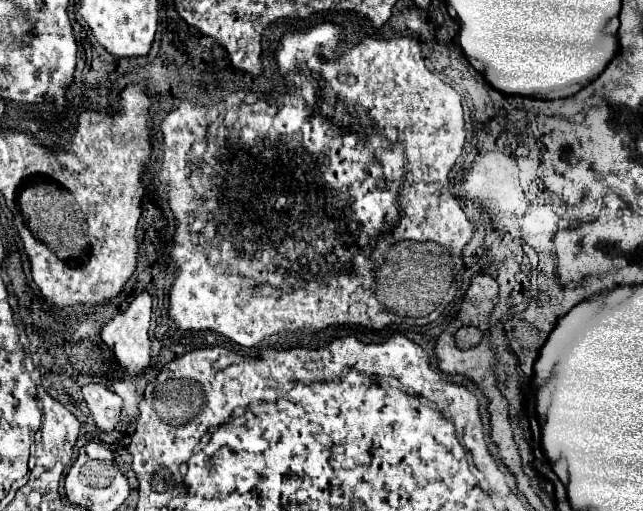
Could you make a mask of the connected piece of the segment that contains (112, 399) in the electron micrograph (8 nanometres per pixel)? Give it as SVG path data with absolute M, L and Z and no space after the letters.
M89 384L83 388L83 398L93 416L95 426L103 432L111 432L119 422L119 412L123 402L121 396L117 396L115 392L109 392L101 384Z

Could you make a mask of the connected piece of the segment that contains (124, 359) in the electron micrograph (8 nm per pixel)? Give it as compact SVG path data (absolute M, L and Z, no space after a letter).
M141 292L125 312L117 314L103 330L101 338L103 342L115 352L115 362L125 370L129 376L143 374L151 364L151 340L149 340L149 314L151 314L151 296L147 292Z

